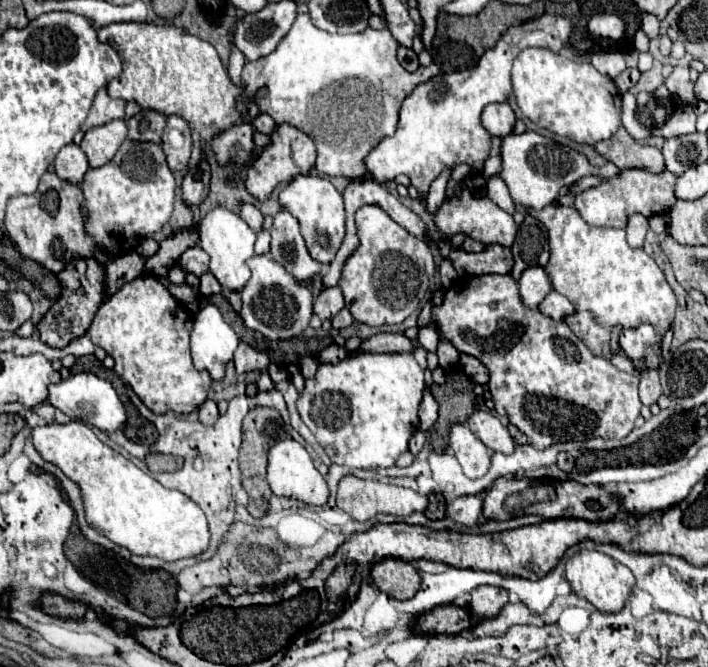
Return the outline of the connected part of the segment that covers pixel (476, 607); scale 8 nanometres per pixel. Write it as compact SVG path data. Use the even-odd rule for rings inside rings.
M478 586L476 590L470 592L470 602L466 604L468 612L474 618L488 620L496 618L500 610L508 604L508 592L500 590L496 586Z

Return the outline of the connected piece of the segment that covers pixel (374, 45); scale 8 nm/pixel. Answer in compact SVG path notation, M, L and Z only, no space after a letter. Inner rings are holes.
M298 14L290 32L284 36L280 46L268 54L268 58L260 58L256 62L246 62L242 80L246 88L246 98L254 100L262 112L270 114L276 124L290 124L304 134L308 134L318 150L316 170L324 176L344 176L344 178L362 178L366 176L364 156L386 136L392 136L398 124L398 110L402 100L422 82L440 74L440 68L432 62L428 66L420 66L416 72L404 70L396 60L398 42L388 28L374 30L366 28L358 34L330 34L318 30L308 14ZM266 88L264 96L258 92Z

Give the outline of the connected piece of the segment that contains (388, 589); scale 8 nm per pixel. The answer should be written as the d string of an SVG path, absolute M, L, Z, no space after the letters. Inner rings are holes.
M398 558L380 560L370 570L374 586L396 600L410 600L420 588L420 574L410 562Z

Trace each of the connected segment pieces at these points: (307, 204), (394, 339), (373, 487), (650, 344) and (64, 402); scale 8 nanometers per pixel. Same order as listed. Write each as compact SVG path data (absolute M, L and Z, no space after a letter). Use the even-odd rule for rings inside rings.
M298 176L280 192L280 204L298 218L310 256L320 264L330 264L346 236L346 212L342 194L326 178Z
M376 334L360 344L358 352L368 354L414 354L418 340L404 334Z
M344 476L340 480L340 486L338 486L336 504L338 504L340 510L350 514L354 520L366 522L366 520L372 520L376 514L408 516L408 514L414 514L414 512L424 512L426 506L428 506L428 498L420 496L418 492L408 490L408 488L382 484L382 482L374 482L374 480L362 480L362 478L356 478L356 476Z
M640 324L626 328L620 334L620 350L634 364L638 372L654 370L662 362L662 340L664 336L652 324Z
M80 372L80 374L72 374L70 378L58 382L58 384L50 384L48 386L48 402L62 410L66 416L70 416L72 420L80 420L84 424L96 426L104 432L116 432L124 422L126 422L126 410L116 394L116 390L112 388L112 384L108 380L98 378L96 374L90 372Z

